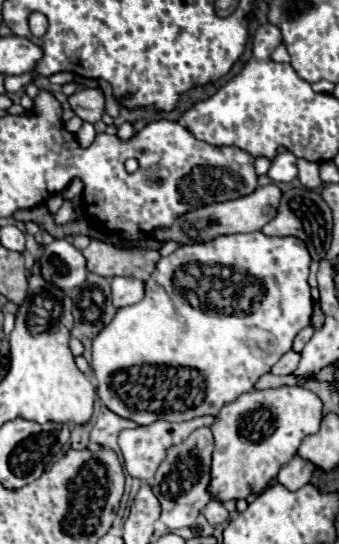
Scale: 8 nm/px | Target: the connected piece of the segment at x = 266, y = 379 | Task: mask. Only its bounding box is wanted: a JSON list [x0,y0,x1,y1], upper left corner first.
[255,374,305,390]

